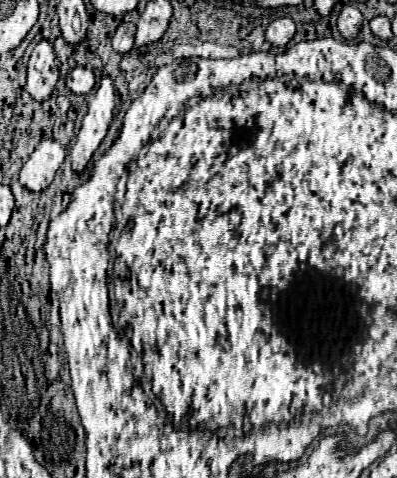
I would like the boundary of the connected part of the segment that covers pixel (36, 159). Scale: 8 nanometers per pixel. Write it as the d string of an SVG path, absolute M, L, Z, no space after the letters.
M43 139L19 173L21 185L33 193L45 191L51 185L65 155L67 151L57 141Z

